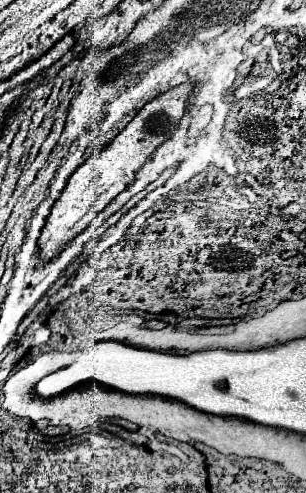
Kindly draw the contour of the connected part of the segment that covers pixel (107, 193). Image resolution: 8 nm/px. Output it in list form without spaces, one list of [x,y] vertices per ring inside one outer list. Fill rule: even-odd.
[[[178,85],[154,101],[146,103],[142,111],[126,125],[126,129],[98,155],[86,159],[70,177],[66,189],[54,203],[50,217],[46,219],[46,229],[42,229],[42,237],[38,237],[38,253],[42,253],[42,261],[50,261],[62,251],[66,241],[72,241],[126,185],[134,179],[134,173],[142,167],[142,163],[154,153],[154,149],[168,139],[168,135],[176,129],[180,117],[184,115],[184,105],[190,95],[190,85]]]

